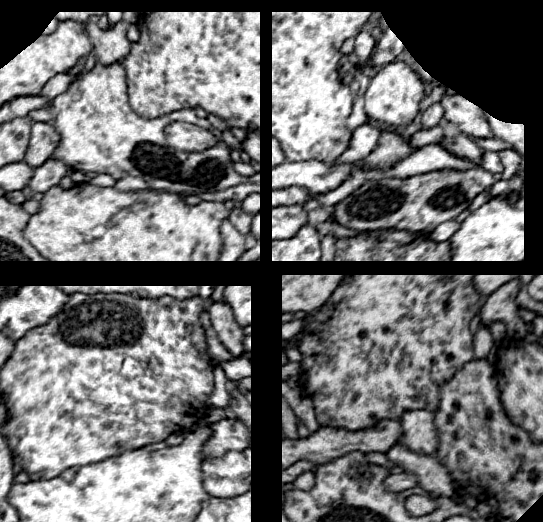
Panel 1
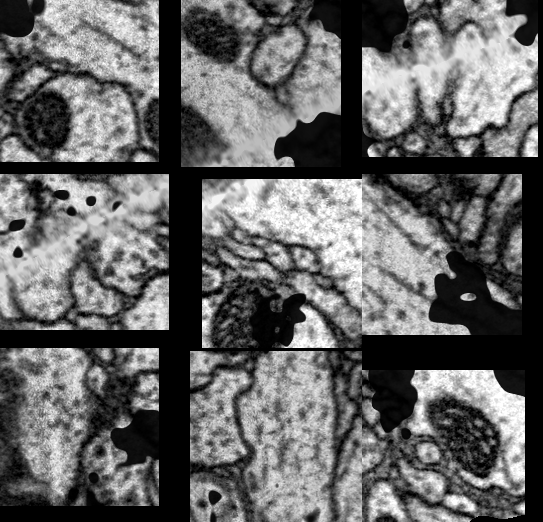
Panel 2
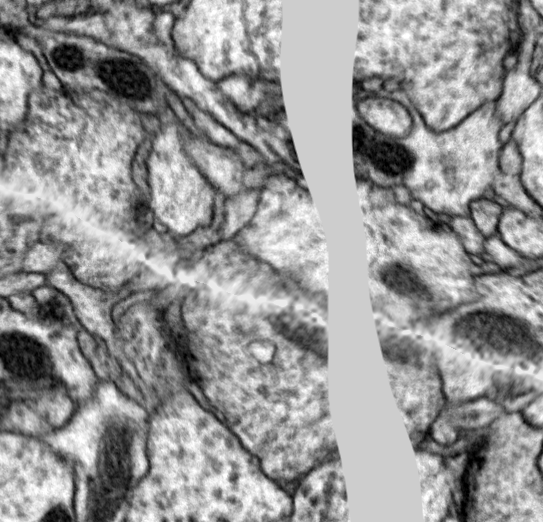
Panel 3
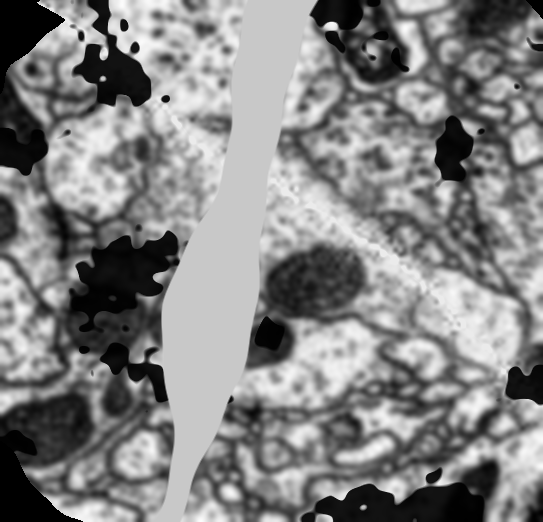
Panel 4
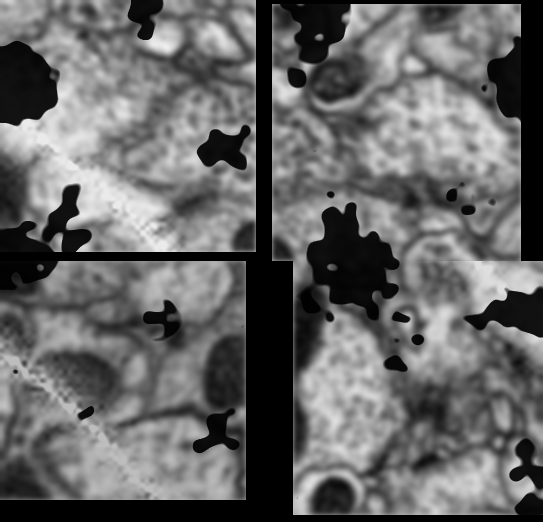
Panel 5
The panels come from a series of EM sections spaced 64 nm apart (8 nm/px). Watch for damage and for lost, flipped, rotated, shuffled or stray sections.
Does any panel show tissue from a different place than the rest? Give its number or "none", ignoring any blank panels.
2

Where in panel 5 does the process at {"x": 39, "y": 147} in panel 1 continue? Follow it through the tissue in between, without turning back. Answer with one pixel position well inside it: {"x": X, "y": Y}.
{"x": 501, "y": 410}

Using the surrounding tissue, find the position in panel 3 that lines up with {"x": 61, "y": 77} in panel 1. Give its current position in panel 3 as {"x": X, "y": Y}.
{"x": 516, "y": 158}

